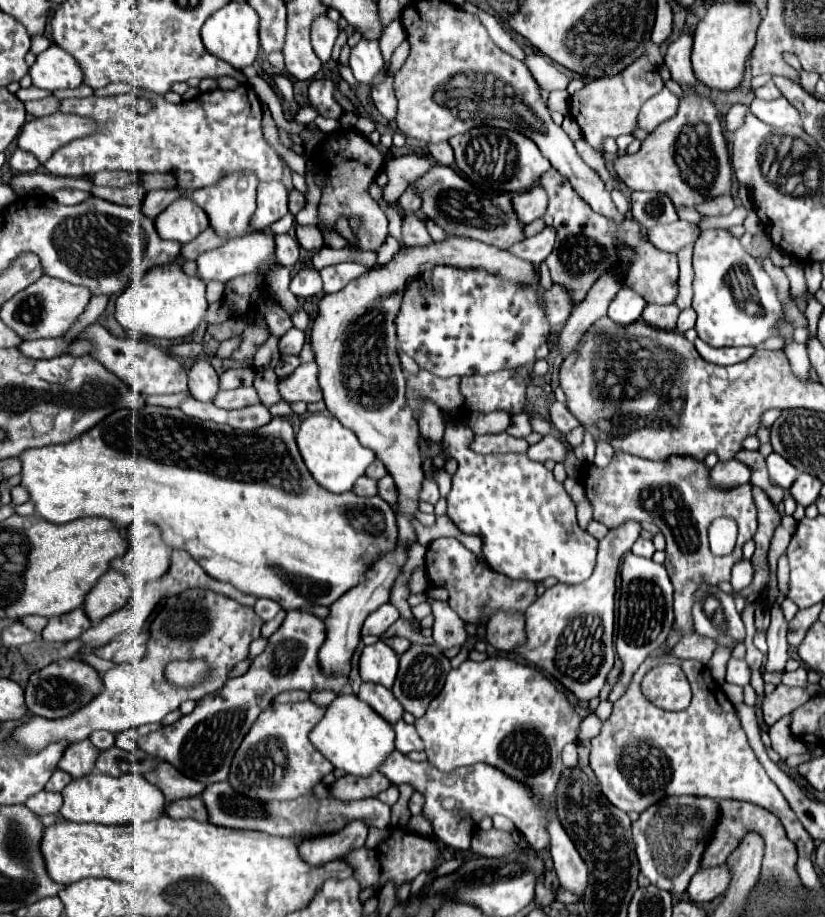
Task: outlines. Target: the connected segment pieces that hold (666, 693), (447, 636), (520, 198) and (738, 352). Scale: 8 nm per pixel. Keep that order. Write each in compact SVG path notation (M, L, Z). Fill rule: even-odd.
M663 663L649 671L641 683L645 697L661 709L681 711L691 703L691 687L681 671L673 663Z
M437 601L433 603L433 639L435 645L441 649L449 649L449 647L463 647L467 641L467 631L465 631L465 623L459 619L459 615L445 603L445 601Z
M533 187L531 191L513 195L513 209L517 213L517 219L521 219L521 223L525 225L543 217L547 209L545 191L541 191L541 187Z
M699 337L695 339L695 349L697 353L709 361L709 363L715 363L715 365L721 365L721 367L727 367L727 365L735 365L735 363L741 363L745 359L749 359L755 351L755 347L725 347L725 349L713 349L709 347L705 341L701 341Z

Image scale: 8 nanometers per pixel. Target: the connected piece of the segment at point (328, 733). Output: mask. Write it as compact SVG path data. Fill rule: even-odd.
M339 695L329 707L325 717L315 725L309 735L311 743L333 763L335 769L343 769L355 777L367 777L379 771L381 763L395 751L393 725L385 723L367 703L359 701L355 695Z

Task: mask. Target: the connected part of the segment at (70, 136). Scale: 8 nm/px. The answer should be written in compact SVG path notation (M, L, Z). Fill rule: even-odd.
M53 113L27 121L17 137L17 145L19 149L33 153L43 165L57 149L61 149L61 145L91 135L95 129L97 123L93 123L91 119Z

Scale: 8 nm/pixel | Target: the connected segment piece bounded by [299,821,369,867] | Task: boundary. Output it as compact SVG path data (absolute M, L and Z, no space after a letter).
M361 821L349 823L349 827L345 827L343 831L335 833L335 835L303 841L299 845L299 855L301 855L301 859L305 859L305 863L315 865L315 867L325 865L329 861L343 859L351 851L361 849L365 845L367 831L369 829Z

